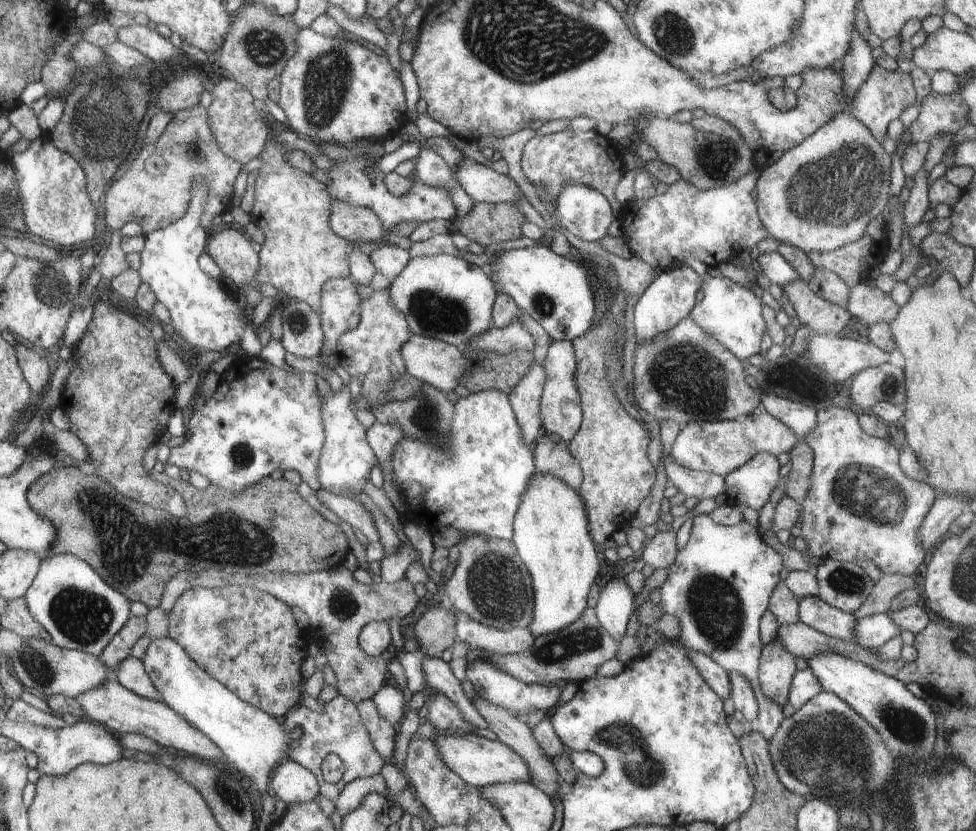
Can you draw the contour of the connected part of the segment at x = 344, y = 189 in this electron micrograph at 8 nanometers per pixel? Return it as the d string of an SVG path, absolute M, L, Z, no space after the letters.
M362 157L361 159L353 158L342 161L338 159L333 167L330 167L326 174L329 181L326 186L333 200L342 201L355 207L364 206L371 208L391 232L398 223L404 220L415 220L420 223L431 221L432 219L452 220L456 216L456 206L450 196L449 189L441 189L425 182L413 178L412 188L401 197L394 196L389 189L384 188L384 174L377 167L375 162Z

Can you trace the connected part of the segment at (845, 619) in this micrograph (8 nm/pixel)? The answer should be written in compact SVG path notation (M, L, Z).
M818 596L799 599L798 616L804 624L826 636L856 643L853 626L857 618L852 613L831 607Z

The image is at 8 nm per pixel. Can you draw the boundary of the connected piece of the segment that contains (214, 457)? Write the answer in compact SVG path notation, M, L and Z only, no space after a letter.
M246 354L236 358L230 363L225 371L220 375L219 383L215 392L207 398L199 398L198 404L194 408L192 417L188 420L187 432L188 438L182 445L171 448L171 455L166 464L175 464L178 468L186 468L186 470L200 472L202 476L206 476L208 480L216 486L229 490L232 493L239 493L246 490L248 487L260 483L262 479L270 477L274 470L283 470L297 472L300 480L307 482L308 486L314 491L322 489L321 481L318 478L318 461L321 458L321 452L325 444L325 425L324 414L321 412L322 396L318 392L318 386L314 379L313 372L289 371L282 367L274 366L260 357L250 357Z

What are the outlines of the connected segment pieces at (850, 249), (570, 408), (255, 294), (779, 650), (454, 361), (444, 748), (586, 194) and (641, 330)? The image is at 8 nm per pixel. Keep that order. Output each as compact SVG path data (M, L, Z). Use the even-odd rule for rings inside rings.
M882 215L869 222L866 232L854 242L845 244L833 251L810 251L809 259L816 269L826 269L837 274L850 288L866 282L870 272L877 268L885 254L889 251L889 232L887 220Z
M552 341L546 358L543 360L546 380L541 396L541 421L544 432L558 435L562 441L569 442L581 428L584 409L581 407L581 395L576 382L576 347L573 341Z
M228 225L228 230L223 227L210 235L206 252L220 267L222 278L230 278L237 292L244 293L245 307L252 314L263 295L253 285L261 260L258 260L250 242L239 230Z
M778 638L761 652L761 691L780 706L789 702L790 682L796 672L796 658Z
M413 334L401 348L401 352L405 357L406 370L411 377L431 384L445 393L454 391L454 388L461 384L461 378L469 372L472 366L461 348L434 337Z
M446 733L438 735L434 742L442 760L459 777L462 777L466 784L482 790L486 786L498 783L531 782L532 776L526 761L522 760L518 752L501 741L491 741L476 733L454 733L453 735Z
M568 183L555 200L555 217L580 240L596 242L615 220L608 199L597 190Z
M685 264L661 270L634 306L634 334L637 344L641 345L643 341L651 341L655 336L667 333L674 325L688 317L696 304L696 294L702 281L702 277Z

